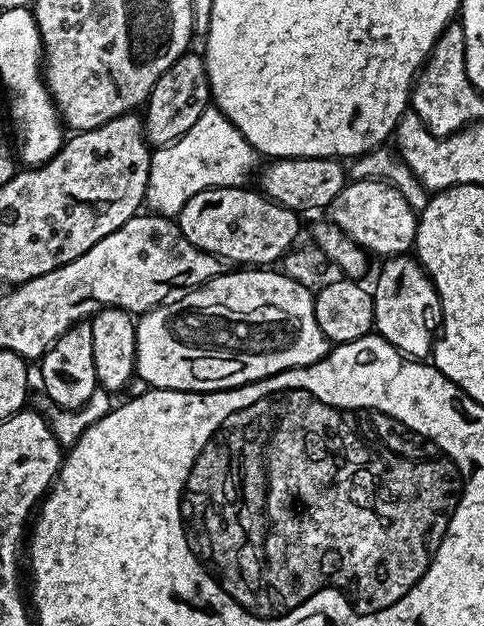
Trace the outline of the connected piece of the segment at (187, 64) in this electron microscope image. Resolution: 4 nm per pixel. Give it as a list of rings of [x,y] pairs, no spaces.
[[[187,52],[156,80],[149,98],[144,103],[144,121],[146,124],[146,141],[151,147],[170,146],[178,142],[184,132],[200,120],[200,112],[204,112],[211,105],[210,81],[206,71],[206,59],[201,53]]]

